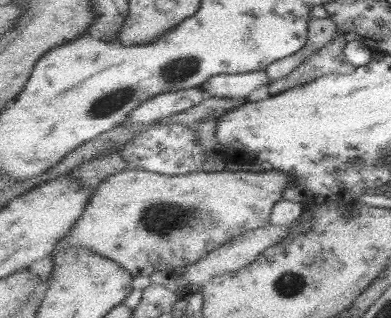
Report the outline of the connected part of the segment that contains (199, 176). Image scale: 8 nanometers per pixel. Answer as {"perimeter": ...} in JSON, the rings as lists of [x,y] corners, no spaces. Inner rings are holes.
{"perimeter":[[[129,168],[113,174],[91,193],[86,211],[75,226],[76,232],[68,240],[63,240],[64,248],[78,244],[86,246],[99,255],[115,260],[128,269],[133,277],[148,277],[157,270],[174,276],[176,268],[197,263],[205,254],[230,242],[232,237],[239,238],[245,232],[270,224],[272,212],[284,198],[284,190],[290,184],[298,186],[290,173],[274,168],[261,173],[240,168],[239,171],[196,171],[179,175]]]}

